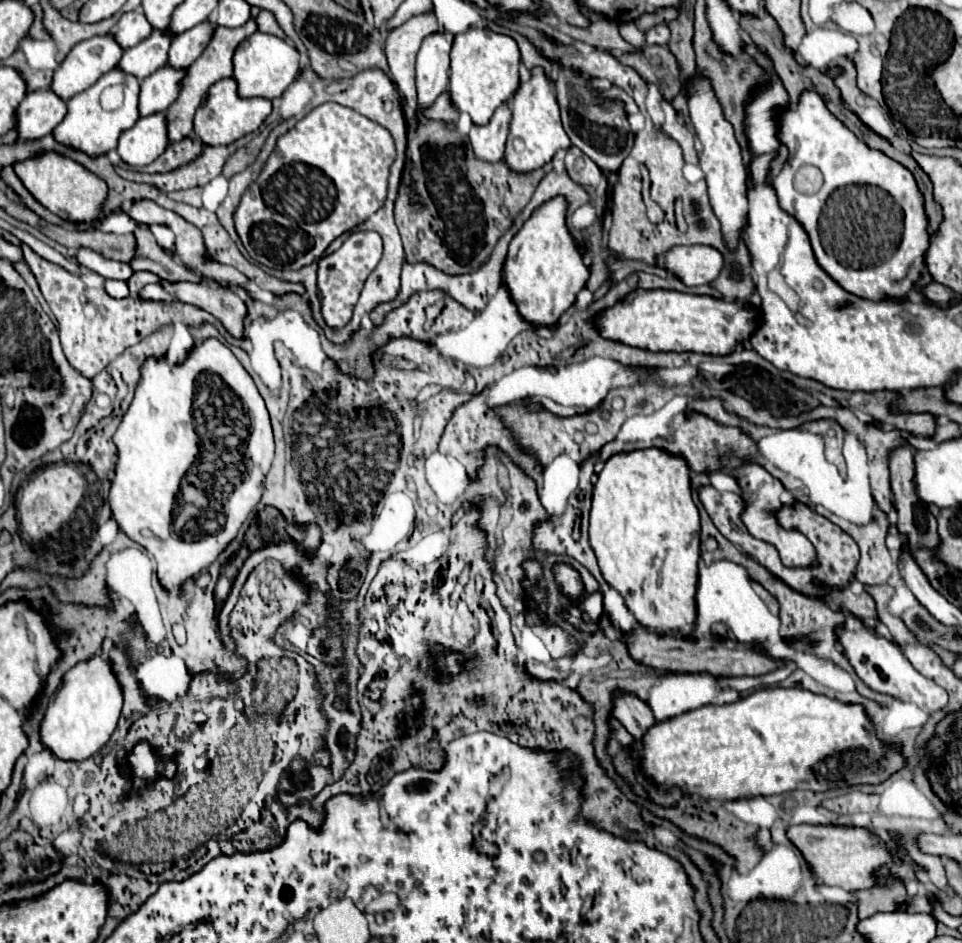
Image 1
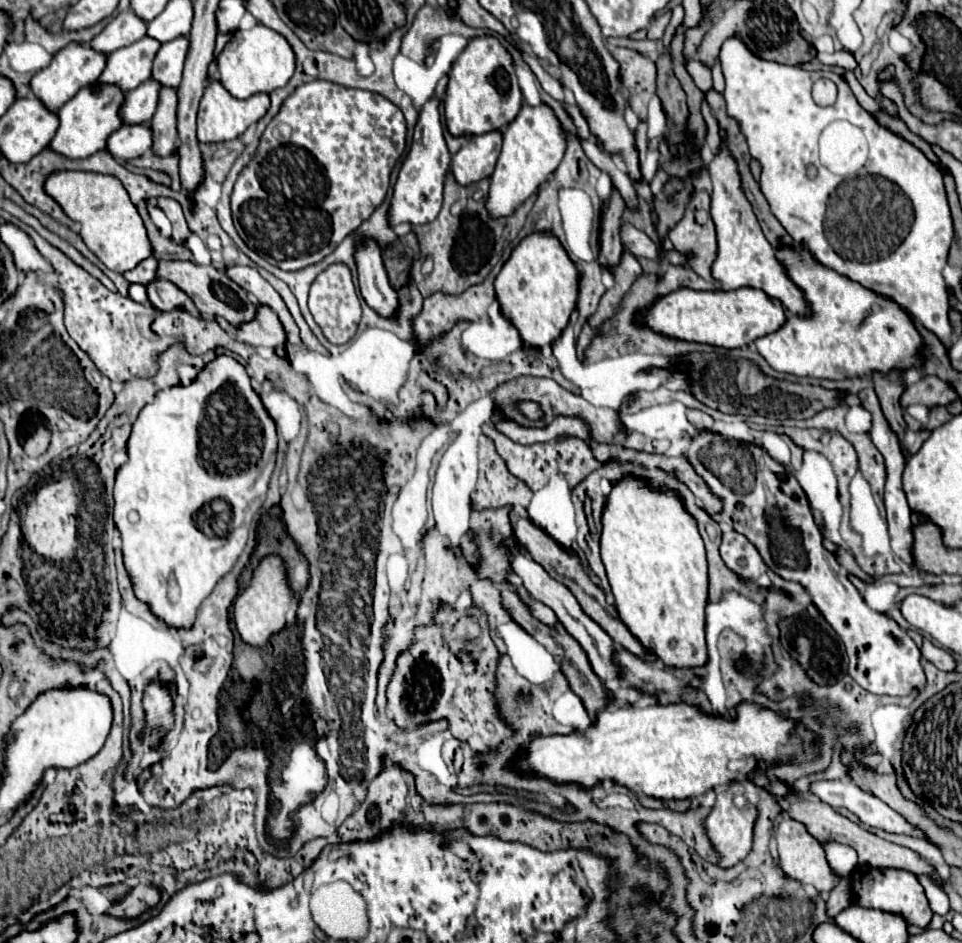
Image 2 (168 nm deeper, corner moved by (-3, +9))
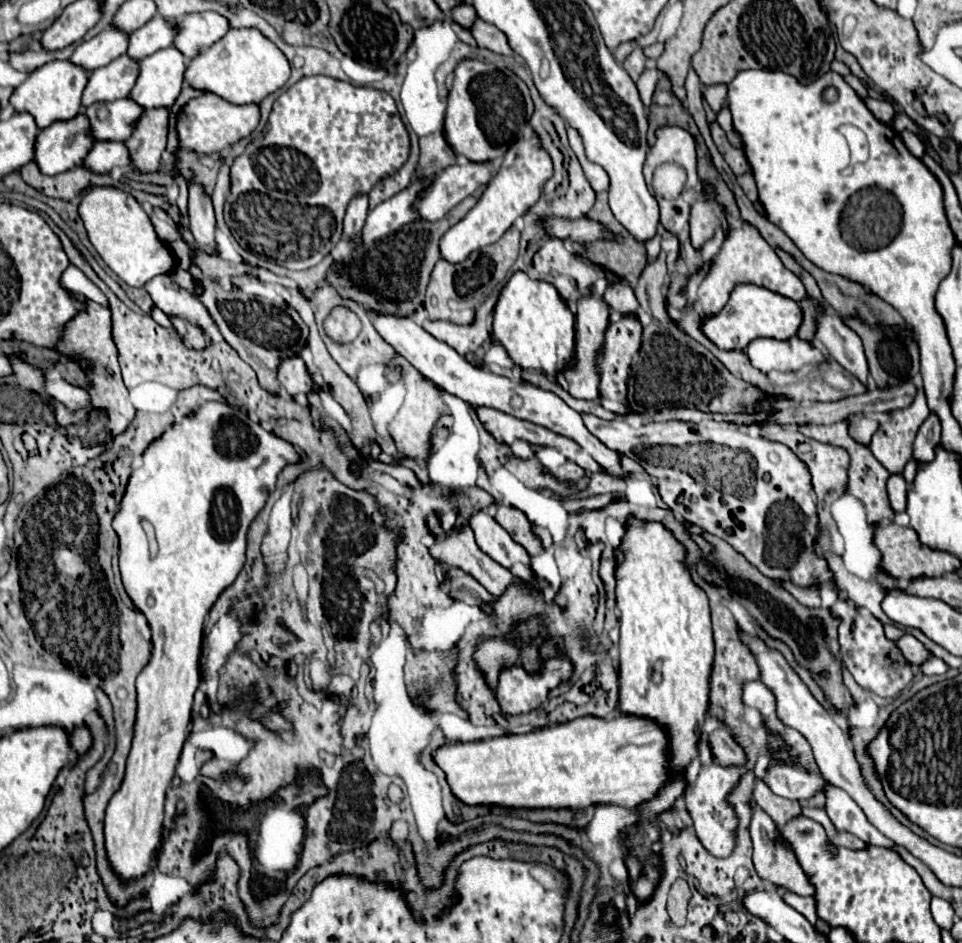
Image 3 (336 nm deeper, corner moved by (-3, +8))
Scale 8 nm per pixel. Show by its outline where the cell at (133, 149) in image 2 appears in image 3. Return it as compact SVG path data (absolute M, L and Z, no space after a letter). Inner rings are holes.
M95 142L81 166L95 174L109 174L113 168L129 166L129 150L123 142Z

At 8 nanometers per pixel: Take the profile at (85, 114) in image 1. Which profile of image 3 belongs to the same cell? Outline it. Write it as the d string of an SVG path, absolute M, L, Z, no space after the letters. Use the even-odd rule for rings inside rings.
M77 114L73 120L55 122L37 134L33 160L43 174L55 176L79 166L91 146L89 122L83 114Z

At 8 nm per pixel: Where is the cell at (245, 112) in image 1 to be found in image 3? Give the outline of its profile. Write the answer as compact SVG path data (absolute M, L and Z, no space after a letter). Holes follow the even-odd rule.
M201 94L193 100L189 100L179 116L177 116L177 136L179 136L179 148L191 150L197 154L213 154L221 152L223 148L239 142L241 138L249 136L259 124L259 106L257 104L231 104L215 94Z

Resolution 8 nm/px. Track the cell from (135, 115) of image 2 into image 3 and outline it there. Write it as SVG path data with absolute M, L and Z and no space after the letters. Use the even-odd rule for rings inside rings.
M121 98L115 102L95 102L87 106L83 114L89 118L89 132L93 140L111 140L111 142L125 142L135 128L137 118L141 116L143 108L137 106L129 98ZM97 110L105 110L107 116L103 120L97 118Z

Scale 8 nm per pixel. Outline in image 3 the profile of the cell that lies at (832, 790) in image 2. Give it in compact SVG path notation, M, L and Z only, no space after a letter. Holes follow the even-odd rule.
M771 764L761 780L771 788L773 794L789 800L805 800L815 792L823 792L825 780L819 774L807 774L805 770L793 766Z

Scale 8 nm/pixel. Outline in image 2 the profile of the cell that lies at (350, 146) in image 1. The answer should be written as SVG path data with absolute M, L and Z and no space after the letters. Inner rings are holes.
M323 79L305 83L283 103L277 117L267 125L257 155L235 183L231 195L235 229L249 249L283 271L297 271L313 265L327 257L345 235L367 221L385 201L391 171L403 151L405 117L389 99Z

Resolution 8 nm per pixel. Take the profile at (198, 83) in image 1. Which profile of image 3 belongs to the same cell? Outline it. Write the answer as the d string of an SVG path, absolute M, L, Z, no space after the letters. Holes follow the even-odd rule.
M145 110L135 124L131 138L125 140L125 146L131 156L131 164L137 172L157 172L161 152L167 148L167 130L169 130L169 110Z

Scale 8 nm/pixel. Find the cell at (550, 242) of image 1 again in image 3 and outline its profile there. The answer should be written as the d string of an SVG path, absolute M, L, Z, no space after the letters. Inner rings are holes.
M523 272L513 274L501 290L493 316L493 338L505 348L513 364L523 370L537 370L555 378L561 370L573 368L575 318L569 306L563 302L555 286L531 280Z

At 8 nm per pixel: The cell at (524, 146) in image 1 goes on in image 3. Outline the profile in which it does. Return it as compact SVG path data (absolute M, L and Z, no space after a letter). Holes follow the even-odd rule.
M531 136L529 140L517 140L507 150L499 174L489 182L477 206L469 210L469 214L461 222L451 226L441 236L441 242L439 242L441 258L449 264L457 264L457 262L463 262L471 252L497 242L505 234L505 230L539 200L539 194L541 194L539 188L549 180L551 174L553 174L551 158L539 146L539 140L535 136Z

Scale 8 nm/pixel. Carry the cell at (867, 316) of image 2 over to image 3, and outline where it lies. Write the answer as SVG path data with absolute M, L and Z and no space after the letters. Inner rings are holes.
M797 336L789 340L757 338L749 342L747 356L749 362L761 372L769 372L769 370L787 372L787 370L799 370L805 364L823 362L821 352L813 344Z

